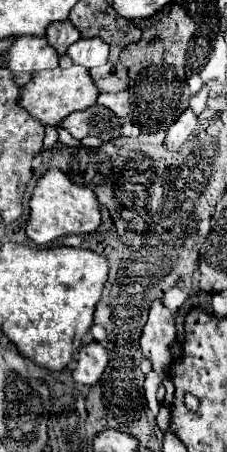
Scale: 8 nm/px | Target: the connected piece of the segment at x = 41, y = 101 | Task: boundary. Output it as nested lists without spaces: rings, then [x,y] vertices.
[[[55,67],[55,69],[49,69],[49,71],[41,71],[41,73],[35,73],[31,77],[31,81],[27,85],[21,87],[21,93],[19,93],[19,105],[31,115],[35,117],[39,123],[43,123],[45,127],[47,125],[59,125],[63,121],[63,117],[67,117],[69,113],[75,113],[75,111],[83,111],[87,107],[91,107],[95,103],[99,95],[99,89],[93,85],[91,77],[89,77],[89,71],[85,67],[69,67],[69,69],[61,69],[61,67]]]

